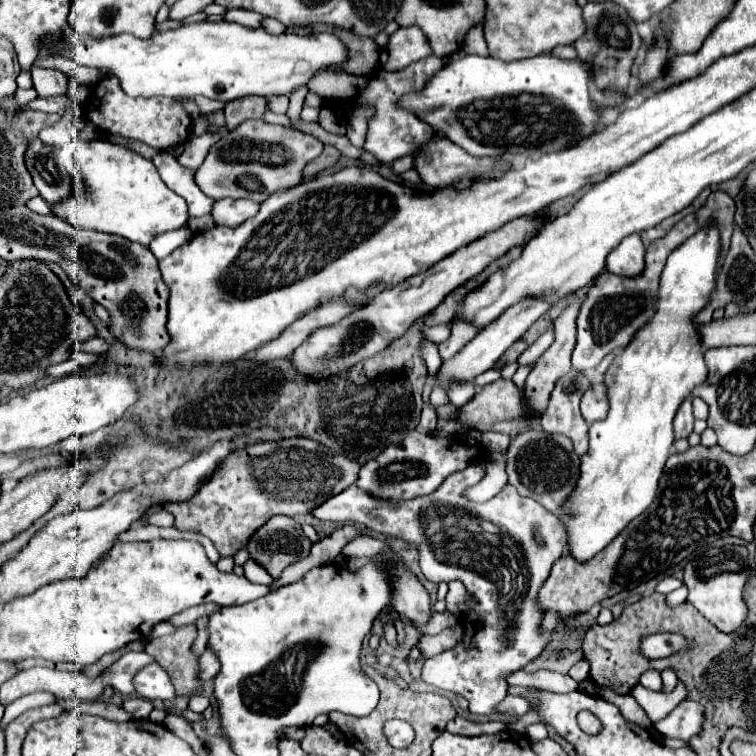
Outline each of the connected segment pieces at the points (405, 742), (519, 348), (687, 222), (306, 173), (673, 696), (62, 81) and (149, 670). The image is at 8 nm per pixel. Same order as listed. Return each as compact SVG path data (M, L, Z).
M389 720L385 724L385 736L391 746L405 748L413 742L413 728L403 720Z
M519 340L519 342L515 342L515 344L513 344L513 346L511 346L511 348L505 352L505 356L503 356L503 358L501 358L501 360L495 364L495 368L499 370L503 362L513 362L513 360L517 360L517 358L519 358L519 354L521 354L525 348L527 348L527 344L523 344L521 340Z
M711 192L707 202L693 214L685 216L681 222L677 222L667 236L655 240L649 244L645 252L645 268L639 276L629 278L629 276L615 276L611 272L603 272L595 284L589 288L587 298L581 306L579 318L577 318L577 346L573 350L573 368L579 372L595 368L603 356L607 356L613 350L625 348L633 336L653 318L655 314L655 302L659 300L659 280L661 272L665 268L667 256L683 244L691 234L697 230L717 222L717 230L721 236L721 254L719 254L719 264L717 270L723 266L723 256L731 244L731 230L733 230L733 214L735 214L735 202L729 194L725 192Z
M325 144L321 156L311 160L311 164L307 164L307 168L303 168L303 178L313 178L323 170L333 168L339 162L339 158L341 158L341 152L337 148L333 148L333 146L329 146L329 144Z
M679 680L679 682L677 682L677 688L675 688L673 692L667 692L667 694L657 692L657 694L655 694L655 692L643 688L641 684L637 684L637 686L631 690L631 694L633 694L635 700L645 708L645 712L649 714L649 718L651 718L653 722L657 722L657 720L661 720L665 714L669 714L669 712L683 700L683 696L687 696L687 688L683 688L683 682Z
M31 68L31 76L33 76L33 88L37 90L37 94L41 98L49 98L49 96L61 96L67 94L67 84L69 84L69 76L59 72L59 70L45 70L45 68Z
M159 664L145 666L135 676L135 692L147 700L171 700L175 698L175 688L171 688L171 678Z

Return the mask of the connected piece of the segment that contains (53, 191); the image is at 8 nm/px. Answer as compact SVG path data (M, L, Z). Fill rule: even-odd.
M39 138L31 142L25 160L39 196L49 204L61 204L83 188L63 166L57 166L55 154L49 154L49 146L41 144Z

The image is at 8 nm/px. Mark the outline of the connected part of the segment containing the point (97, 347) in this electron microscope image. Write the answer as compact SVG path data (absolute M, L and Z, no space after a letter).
M91 338L91 340L87 340L87 342L81 342L81 344L77 344L75 346L75 350L77 352L97 352L97 354L105 354L107 352L107 348L109 348L109 344L107 344L107 340L103 340L103 338Z

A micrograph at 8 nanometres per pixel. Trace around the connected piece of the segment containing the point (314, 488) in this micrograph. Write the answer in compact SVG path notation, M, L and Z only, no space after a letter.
M285 438L279 442L247 444L231 452L231 456L227 456L223 464L219 464L219 468L211 474L209 480L201 484L199 492L195 492L191 500L187 500L185 504L163 504L163 508L175 516L175 528L207 536L215 544L215 548L219 548L221 558L235 556L235 552L247 544L249 536L257 528L261 528L271 516L297 516L313 512L319 504L327 502L331 496L337 496L347 486L351 486L357 480L357 472L359 466L355 462L331 452L311 438Z

